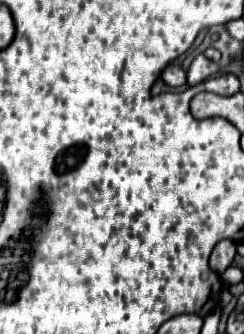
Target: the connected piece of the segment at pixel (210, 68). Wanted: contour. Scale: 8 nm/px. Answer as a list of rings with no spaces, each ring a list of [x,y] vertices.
[[[198,55],[188,69],[188,85],[198,85],[198,83],[210,79],[212,75],[216,75],[218,71],[220,71],[220,67],[214,61],[206,59],[204,55]]]

